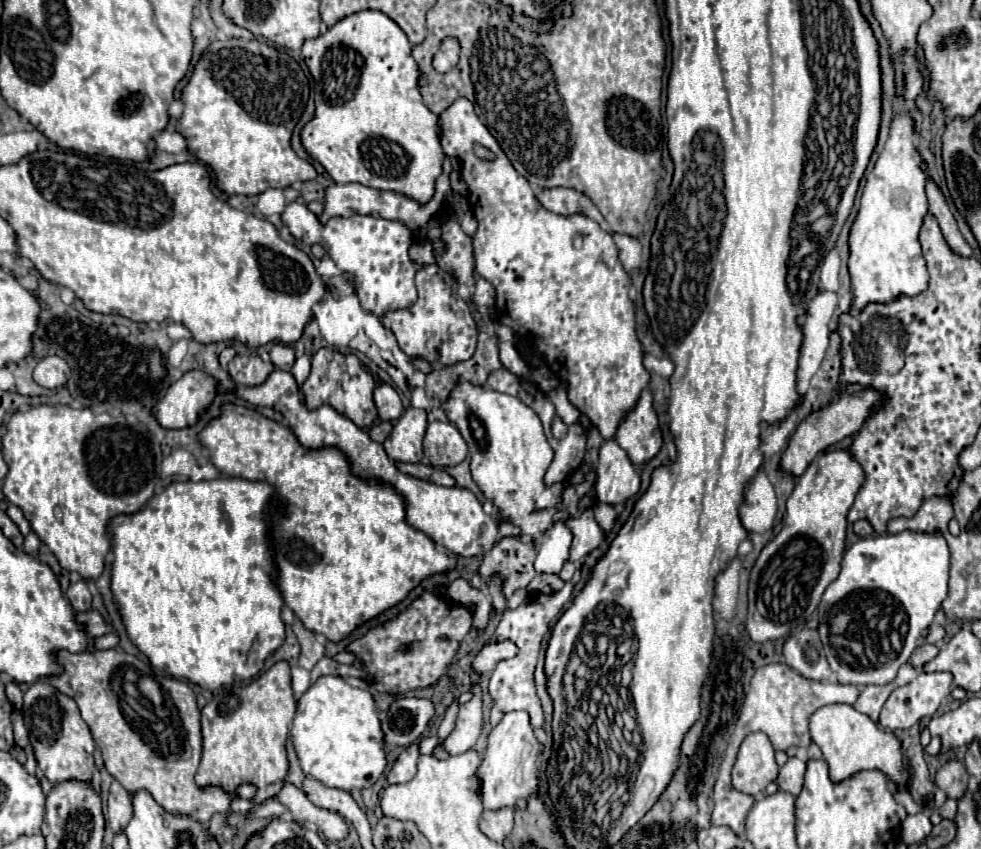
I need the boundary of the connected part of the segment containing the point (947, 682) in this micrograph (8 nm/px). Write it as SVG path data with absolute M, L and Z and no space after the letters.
M919 672L919 676L913 682L909 682L907 686L895 688L891 692L887 702L883 704L883 710L881 710L881 716L879 716L879 724L885 730L891 730L891 732L897 730L897 728L911 728L913 724L919 724L919 720L923 716L935 714L939 704L949 696L951 686L953 686L953 676L949 672L933 672L933 674Z

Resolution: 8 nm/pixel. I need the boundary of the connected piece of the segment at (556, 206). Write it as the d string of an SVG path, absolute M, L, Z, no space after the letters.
M543 188L537 194L537 200L541 202L543 208L555 212L555 214L577 214L583 212L579 208L579 200L581 194L577 194L573 188Z

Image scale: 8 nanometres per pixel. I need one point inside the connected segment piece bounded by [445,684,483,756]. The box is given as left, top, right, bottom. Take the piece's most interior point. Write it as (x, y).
(463, 738)

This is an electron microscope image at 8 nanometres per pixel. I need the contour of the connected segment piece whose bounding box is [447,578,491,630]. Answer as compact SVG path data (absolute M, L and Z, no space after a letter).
M457 578L455 582L451 582L447 586L447 590L449 590L449 596L451 596L453 602L475 608L473 626L483 630L487 626L487 620L489 620L489 614L491 614L491 598L487 598L485 590L473 588L471 582L465 580L465 578Z

